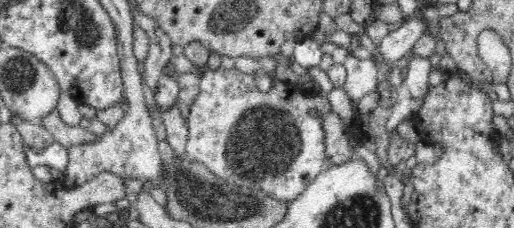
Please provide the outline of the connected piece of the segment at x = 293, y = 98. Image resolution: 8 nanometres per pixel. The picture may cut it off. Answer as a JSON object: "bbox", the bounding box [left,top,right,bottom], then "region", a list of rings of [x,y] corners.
{"bbox":[185,67,332,201],"region":[[[219,67],[205,71],[200,75],[200,90],[186,117],[188,139],[185,155],[191,162],[202,163],[211,174],[231,185],[261,190],[263,194],[269,194],[279,201],[293,201],[323,170],[323,161],[327,158],[325,128],[321,124],[321,118],[311,114],[311,110],[329,113],[332,108],[330,96],[326,93],[314,96],[305,94],[297,82],[275,81],[269,91],[261,92],[255,86],[255,76],[241,73],[237,68],[225,71],[223,67]]]}

